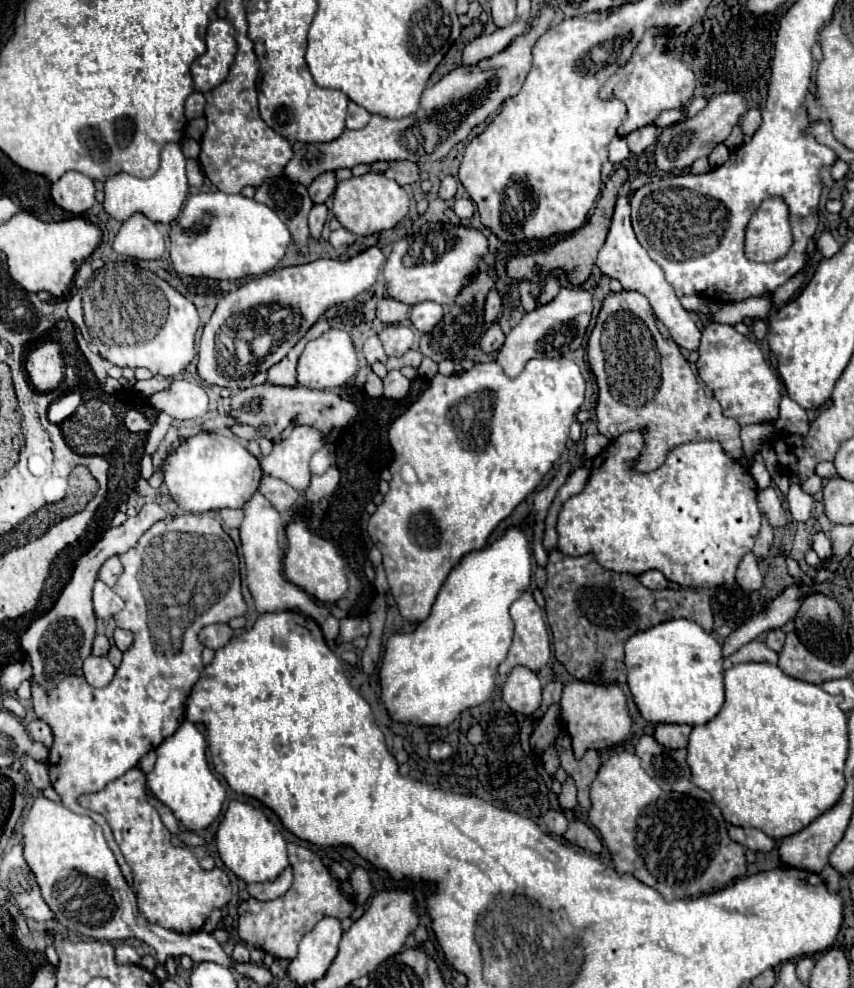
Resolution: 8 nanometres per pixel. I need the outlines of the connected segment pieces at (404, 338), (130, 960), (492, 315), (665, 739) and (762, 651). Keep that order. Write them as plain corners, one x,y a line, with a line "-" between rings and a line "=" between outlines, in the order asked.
389,324
379,334
387,356
403,356
413,344
413,330
409,324
=
117,944
115,946
115,962
117,964
139,964
141,956
129,944
=
491,290
485,298
485,322
495,322
501,312
501,296
497,290
=
659,724
655,728
655,734
653,736
663,746
669,746
669,748
685,748
691,730
693,728
691,726
685,726
685,724
=
753,640
745,646
741,646
737,652
733,652
731,656
725,658
723,668
731,668
739,662
767,662
767,664
777,664
777,652
773,652
771,648
767,648
765,642
761,640

